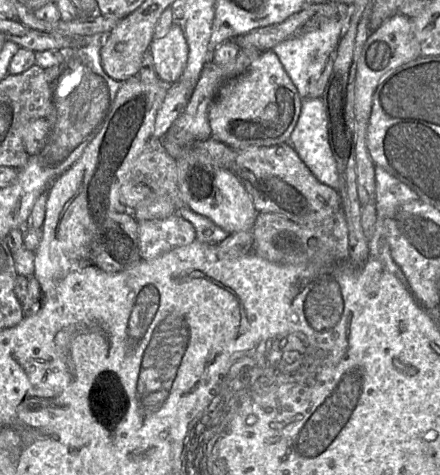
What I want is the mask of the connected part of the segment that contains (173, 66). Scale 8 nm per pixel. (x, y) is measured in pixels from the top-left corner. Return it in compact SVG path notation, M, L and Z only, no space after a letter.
M174 23L165 36L154 39L150 52L160 80L169 85L181 80L187 64L189 48L179 23Z

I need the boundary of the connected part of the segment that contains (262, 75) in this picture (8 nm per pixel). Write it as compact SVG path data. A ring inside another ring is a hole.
M263 51L244 73L220 87L208 112L211 134L235 150L285 143L297 124L301 106L297 88L276 54Z

